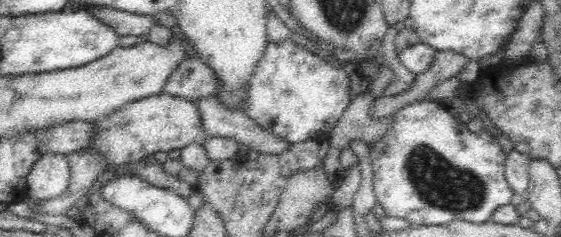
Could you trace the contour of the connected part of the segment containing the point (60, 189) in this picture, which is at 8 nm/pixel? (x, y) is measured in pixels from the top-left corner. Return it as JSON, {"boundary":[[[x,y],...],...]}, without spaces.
{"boundary":[[[42,154],[27,175],[27,194],[31,198],[49,200],[61,196],[70,181],[70,164],[66,155]]]}

